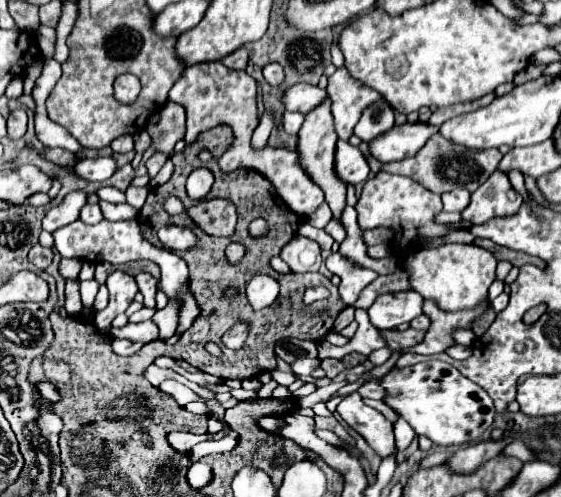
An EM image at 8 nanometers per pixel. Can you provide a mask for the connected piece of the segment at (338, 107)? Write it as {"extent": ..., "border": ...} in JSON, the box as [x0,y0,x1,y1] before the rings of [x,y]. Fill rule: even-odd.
{"extent":[327,68,383,140],"border":[[[337,68],[337,72],[329,76],[327,94],[331,98],[335,130],[342,140],[349,140],[363,110],[383,98],[377,90],[371,90],[369,86],[355,82],[347,74],[347,68]]]}

